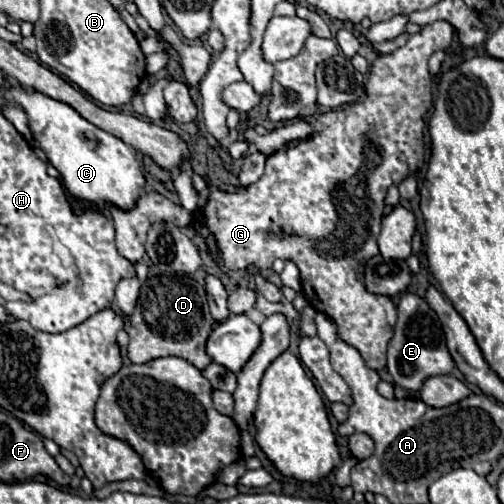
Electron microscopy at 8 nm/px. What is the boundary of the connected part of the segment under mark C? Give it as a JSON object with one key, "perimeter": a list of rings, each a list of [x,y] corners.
{"perimeter":[[[9,87],[5,99],[25,111],[33,139],[45,151],[49,163],[61,173],[67,191],[75,199],[91,201],[93,205],[109,203],[121,209],[131,209],[135,205],[145,185],[145,177],[137,155],[129,145],[83,119],[67,103],[51,99],[35,89]]]}

